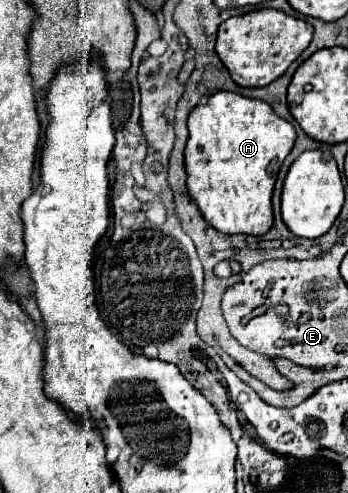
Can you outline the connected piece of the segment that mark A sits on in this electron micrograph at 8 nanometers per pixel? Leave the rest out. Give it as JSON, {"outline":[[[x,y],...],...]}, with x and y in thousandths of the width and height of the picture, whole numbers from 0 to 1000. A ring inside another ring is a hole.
{"outline":[[[618,187],[589,211],[566,211],[537,243],[543,284],[532,296],[532,349],[537,385],[566,414],[578,438],[641,475],[716,475],[756,479],[784,454],[779,394],[796,349],[848,292],[848,260],[802,239],[773,211],[704,199],[675,187]]]}

